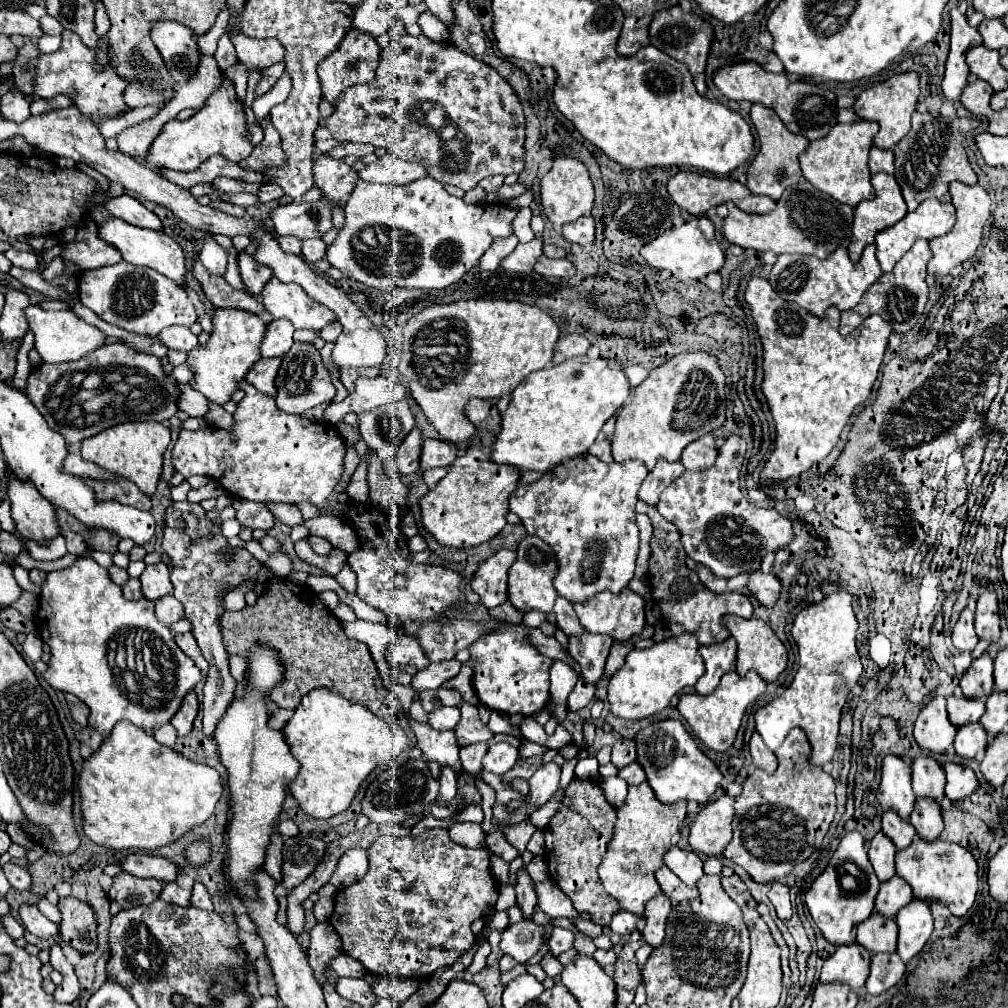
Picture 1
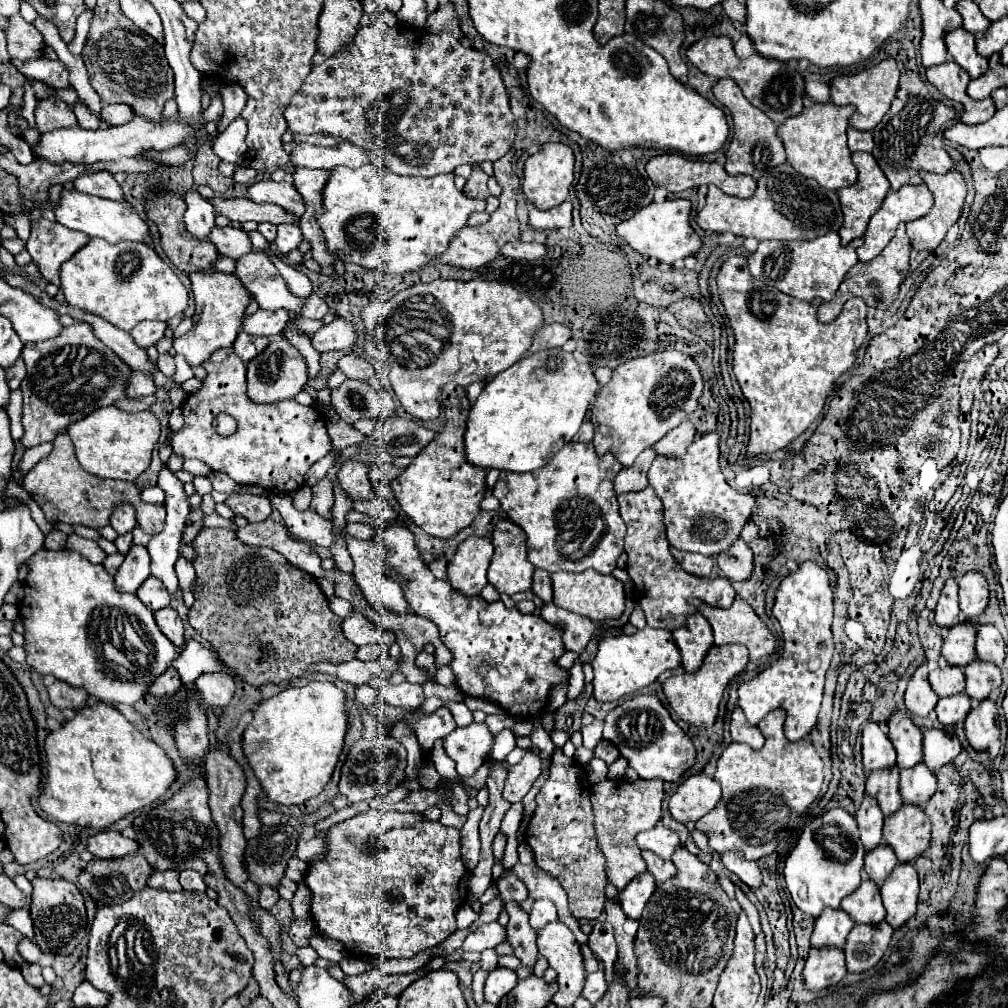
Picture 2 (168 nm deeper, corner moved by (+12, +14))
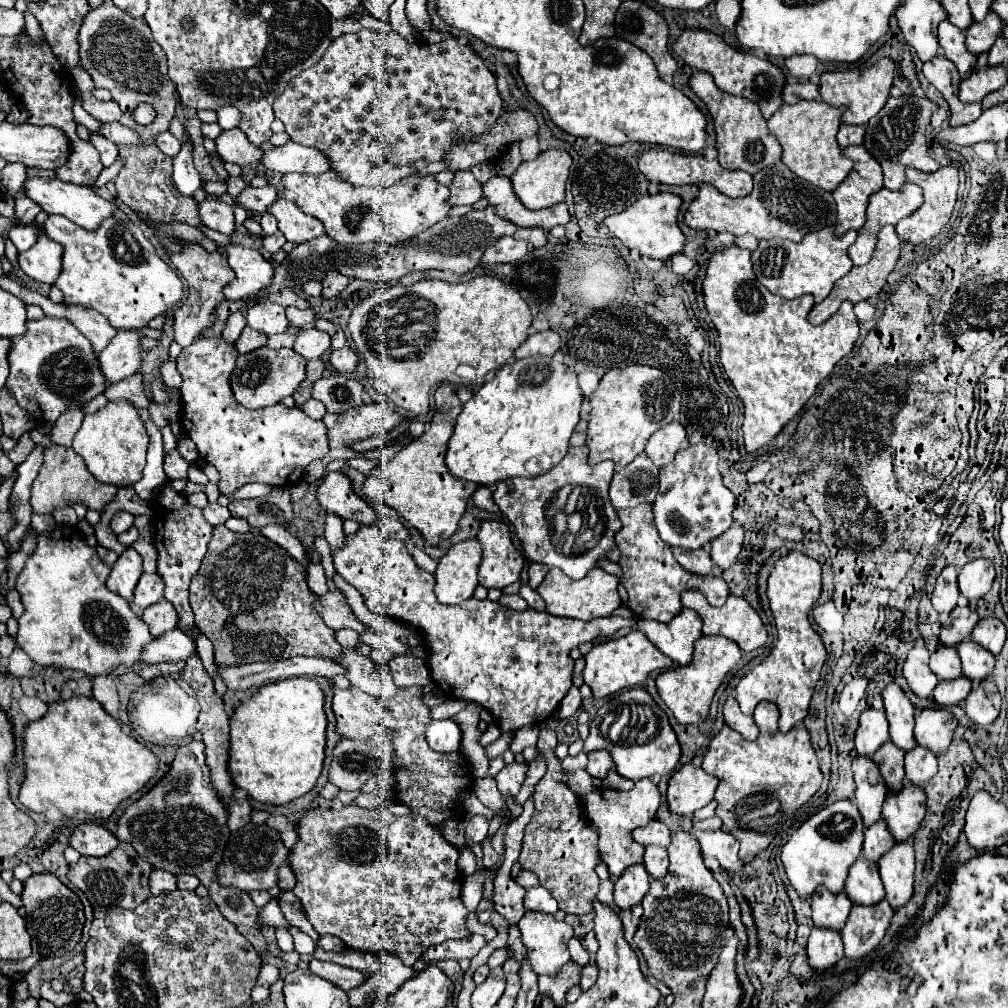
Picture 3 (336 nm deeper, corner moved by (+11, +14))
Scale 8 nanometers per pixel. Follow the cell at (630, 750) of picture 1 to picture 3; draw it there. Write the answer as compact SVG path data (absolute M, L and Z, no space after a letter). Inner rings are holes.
M597 750L587 754L589 756L589 764L587 764L587 772L595 778L605 778L607 772L613 768L613 760L609 760L609 754L605 750Z

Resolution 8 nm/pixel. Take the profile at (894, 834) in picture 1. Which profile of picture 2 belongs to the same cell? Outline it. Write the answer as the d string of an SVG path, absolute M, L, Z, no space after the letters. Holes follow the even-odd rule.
M892 768L892 772L870 772L866 782L866 794L878 802L884 816L898 812L902 806L898 794L898 772L898 768Z

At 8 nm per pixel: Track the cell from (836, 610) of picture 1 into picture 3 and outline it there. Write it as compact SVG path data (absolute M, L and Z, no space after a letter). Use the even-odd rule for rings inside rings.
M789 550L787 556L779 558L767 578L767 598L769 608L775 618L777 628L777 642L771 648L769 656L745 672L739 680L735 692L737 702L743 714L753 714L755 706L763 700L775 702L781 716L779 716L779 730L789 732L789 728L803 722L809 710L809 702L819 682L821 668L825 664L827 652L819 638L819 634L811 628L807 612L819 600L821 594L821 566L817 560L805 556L799 550Z

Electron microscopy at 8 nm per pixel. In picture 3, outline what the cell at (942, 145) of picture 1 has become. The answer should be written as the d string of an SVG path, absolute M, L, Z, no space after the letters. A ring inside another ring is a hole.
M899 96L889 98L887 104L865 124L865 150L881 164L883 168L883 186L889 190L897 190L905 182L905 168L915 168L921 172L933 172L937 170L937 162L927 152L927 136L925 126L931 120L931 114L937 110L937 104L933 104L927 98L915 98L915 96Z

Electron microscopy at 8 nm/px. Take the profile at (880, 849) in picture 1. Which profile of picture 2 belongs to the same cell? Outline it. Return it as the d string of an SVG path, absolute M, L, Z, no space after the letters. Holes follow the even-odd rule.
M868 796L864 798L860 810L856 812L856 822L858 822L858 830L860 830L860 840L866 848L866 852L872 852L874 848L878 848L882 842L884 816L872 798L868 798Z

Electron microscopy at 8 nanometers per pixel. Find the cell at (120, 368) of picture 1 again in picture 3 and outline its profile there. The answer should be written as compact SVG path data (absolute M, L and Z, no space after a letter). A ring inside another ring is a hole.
M39 318L27 322L27 332L11 338L9 348L9 378L5 388L15 398L15 402L33 414L35 418L55 422L63 410L67 408L83 408L91 398L105 392L105 384L101 386L101 372L97 372L97 354L91 348L91 342L69 322L63 318Z

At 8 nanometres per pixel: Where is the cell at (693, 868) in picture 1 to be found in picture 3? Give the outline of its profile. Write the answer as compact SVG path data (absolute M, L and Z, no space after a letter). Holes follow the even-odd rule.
M651 820L647 826L639 826L639 828L633 830L633 840L637 840L643 846L657 844L657 846L667 848L671 838L669 838L669 828L663 822Z

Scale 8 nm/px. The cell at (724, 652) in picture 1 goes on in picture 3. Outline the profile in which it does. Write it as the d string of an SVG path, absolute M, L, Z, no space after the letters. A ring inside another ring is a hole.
M683 608L671 622L641 618L637 626L649 640L653 640L655 648L677 664L689 664L693 644L701 636L701 618L689 608Z

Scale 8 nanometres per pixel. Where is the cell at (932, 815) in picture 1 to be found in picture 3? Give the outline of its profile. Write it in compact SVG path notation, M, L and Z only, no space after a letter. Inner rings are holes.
M917 744L913 752L905 754L905 778L909 782L923 786L933 774L937 774L937 756L929 748Z

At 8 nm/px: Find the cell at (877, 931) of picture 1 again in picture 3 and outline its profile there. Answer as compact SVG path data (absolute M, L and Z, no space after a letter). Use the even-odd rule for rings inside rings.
M859 856L849 868L845 892L855 904L877 904L877 900L885 896L877 864L865 856Z

